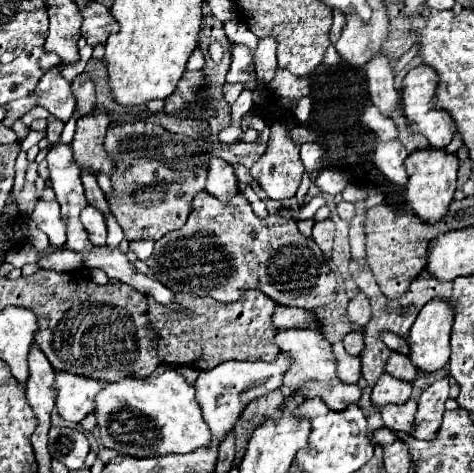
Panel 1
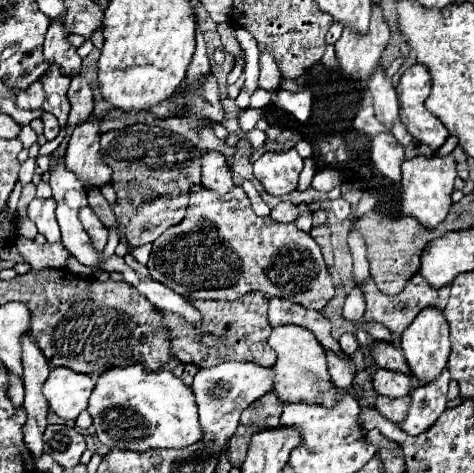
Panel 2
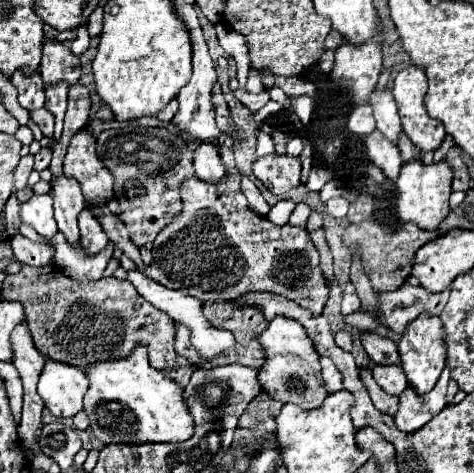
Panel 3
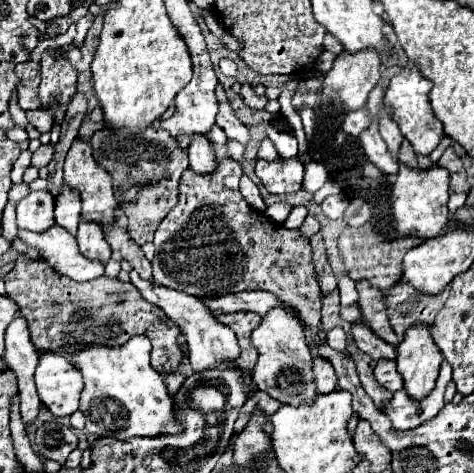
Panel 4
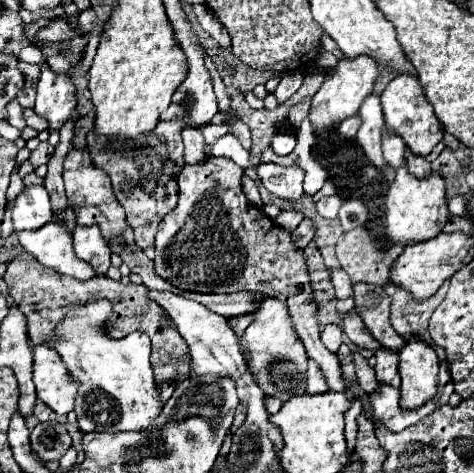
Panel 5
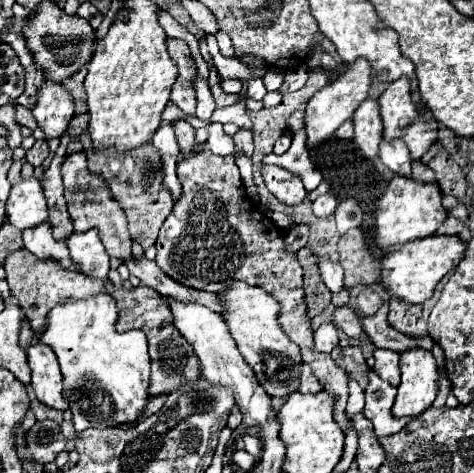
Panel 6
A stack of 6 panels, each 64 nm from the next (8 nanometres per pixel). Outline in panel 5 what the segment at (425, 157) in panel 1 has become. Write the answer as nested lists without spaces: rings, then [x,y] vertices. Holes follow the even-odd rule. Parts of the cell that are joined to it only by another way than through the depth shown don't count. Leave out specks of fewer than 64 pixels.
[[[406,168],[396,170],[396,178],[390,184],[384,200],[384,236],[392,244],[414,244],[424,242],[440,234],[442,226],[450,220],[446,208],[446,194],[444,194],[444,180],[440,174],[432,174],[428,178],[414,178]]]

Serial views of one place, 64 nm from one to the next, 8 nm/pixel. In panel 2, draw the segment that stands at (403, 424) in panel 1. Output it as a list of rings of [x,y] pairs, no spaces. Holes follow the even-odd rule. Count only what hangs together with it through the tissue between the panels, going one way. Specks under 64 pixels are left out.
[[[376,394],[376,410],[392,422],[400,422],[404,418],[406,408],[408,408],[408,396],[388,398],[388,396],[378,396]]]

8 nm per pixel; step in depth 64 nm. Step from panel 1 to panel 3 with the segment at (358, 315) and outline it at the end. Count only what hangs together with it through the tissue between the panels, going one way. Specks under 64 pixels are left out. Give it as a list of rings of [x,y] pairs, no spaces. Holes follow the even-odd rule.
[[[348,282],[344,286],[344,298],[342,298],[342,314],[350,314],[360,310],[360,300],[356,296],[356,288],[352,282]]]

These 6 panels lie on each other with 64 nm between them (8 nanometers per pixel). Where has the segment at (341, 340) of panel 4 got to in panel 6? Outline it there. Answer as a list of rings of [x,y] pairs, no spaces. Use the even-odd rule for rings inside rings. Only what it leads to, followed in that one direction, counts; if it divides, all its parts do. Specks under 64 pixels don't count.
[[[322,324],[314,332],[314,350],[316,352],[330,352],[338,344],[338,330],[334,324]]]

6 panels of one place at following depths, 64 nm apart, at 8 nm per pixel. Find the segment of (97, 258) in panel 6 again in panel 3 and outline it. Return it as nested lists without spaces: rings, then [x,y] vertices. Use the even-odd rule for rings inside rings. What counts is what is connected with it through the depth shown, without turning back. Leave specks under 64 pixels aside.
[[[82,210],[78,222],[80,222],[80,244],[84,252],[90,256],[94,256],[96,252],[102,252],[108,246],[108,238],[104,236],[100,222],[92,216],[92,212]]]

